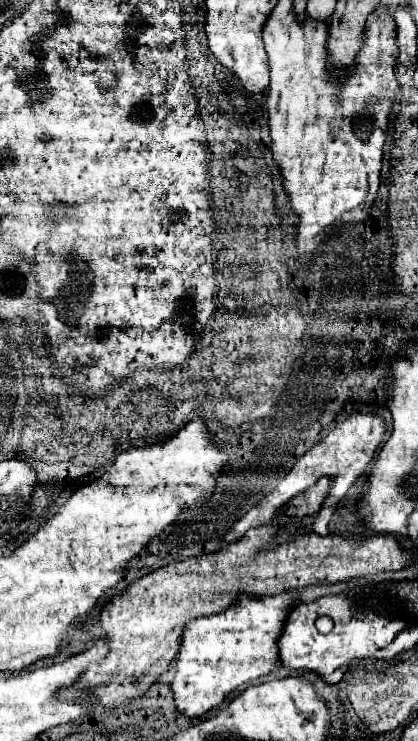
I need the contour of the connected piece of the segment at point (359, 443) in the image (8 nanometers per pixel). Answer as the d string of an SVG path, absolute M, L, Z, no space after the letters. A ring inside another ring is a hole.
M356 412L356 414L350 414L350 418L346 418L344 422L340 422L324 440L320 440L312 450L308 450L296 464L294 468L284 476L282 484L276 488L274 494L266 496L262 502L258 502L236 526L234 530L226 536L224 542L236 542L242 538L242 534L250 528L256 528L256 526L262 526L262 524L268 524L278 508L282 508L290 498L294 498L296 494L304 492L306 488L310 488L312 484L316 484L320 478L328 478L330 480L330 494L328 494L328 500L324 502L322 510L316 514L316 522L312 524L312 530L318 532L318 534L328 534L328 522L330 522L330 516L334 512L334 506L346 496L348 488L366 472L366 468L372 464L382 440L384 440L384 434L386 434L386 424L384 424L384 418L380 414L370 414L370 412Z

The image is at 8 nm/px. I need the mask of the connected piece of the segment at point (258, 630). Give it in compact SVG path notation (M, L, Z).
M262 596L254 600L242 600L236 598L236 602L226 608L222 614L212 614L206 618L196 618L194 622L186 624L186 630L182 634L180 650L178 650L178 664L174 678L170 680L170 690L176 702L176 710L184 716L202 716L210 708L216 708L224 702L224 698L238 686L256 680L268 672L272 672L278 666L278 634L282 632L282 626L290 614L292 600L288 596Z

